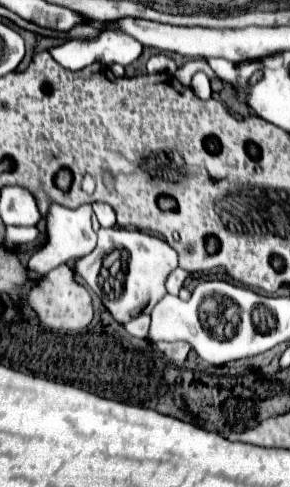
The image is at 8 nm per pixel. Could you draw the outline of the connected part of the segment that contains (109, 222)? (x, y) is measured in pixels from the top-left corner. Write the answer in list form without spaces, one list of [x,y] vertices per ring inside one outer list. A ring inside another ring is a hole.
[[[96,207],[96,211],[96,217],[98,217],[98,221],[100,221],[102,227],[114,227],[116,225],[116,213],[112,211],[112,207],[102,209]],[[103,209],[106,211],[103,211]],[[98,210],[102,210],[102,212],[98,212]]]

